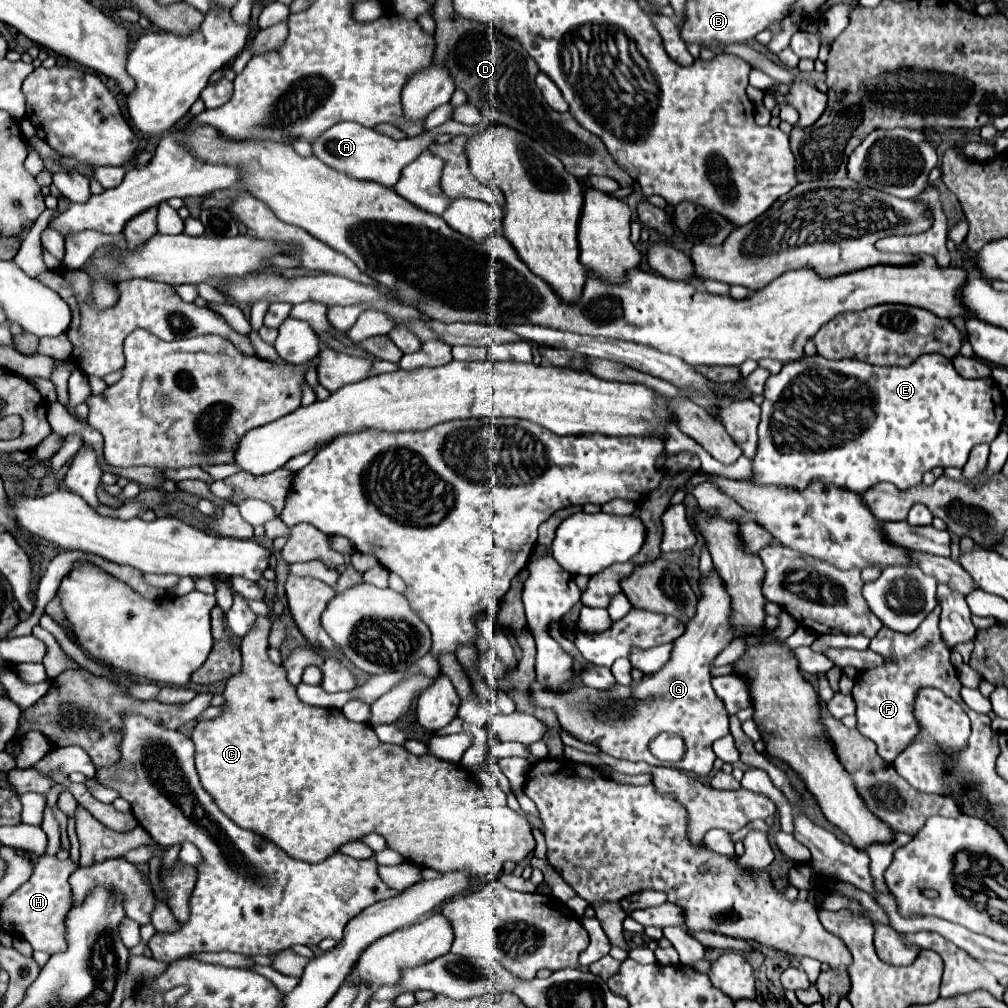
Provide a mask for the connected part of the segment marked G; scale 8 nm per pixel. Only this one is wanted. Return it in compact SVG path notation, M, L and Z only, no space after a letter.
M716 572L700 582L702 598L698 602L696 616L688 622L686 634L674 642L674 652L670 662L658 672L644 674L640 682L632 686L612 688L610 692L600 692L588 686L570 686L566 692L546 692L536 682L532 684L530 698L540 708L554 708L560 726L582 742L596 744L602 752L632 760L648 762L654 766L666 766L656 756L652 756L648 744L660 732L678 734L686 744L686 754L680 762L670 764L684 772L706 776L712 770L716 754L712 752L714 740L728 734L728 714L722 700L712 690L710 666L714 658L730 644L730 596L726 594L724 582Z

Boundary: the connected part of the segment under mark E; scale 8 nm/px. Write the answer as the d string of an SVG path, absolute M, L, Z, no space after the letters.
M922 354L922 356L918 356L918 360L914 364L906 366L906 368L898 368L898 366L878 368L878 366L872 366L872 364L866 364L866 362L860 362L860 360L850 360L850 358L846 358L846 360L826 360L822 356L804 356L802 360L784 364L780 374L770 376L768 382L766 382L764 402L762 402L762 422L758 426L760 442L758 442L758 452L756 452L754 460L752 460L756 478L752 482L804 488L812 478L820 478L820 480L826 480L826 482L832 482L832 484L838 484L838 486L848 486L850 490L854 490L858 494L866 492L868 488L872 488L876 484L882 484L882 482L890 482L890 484L906 490L910 486L920 484L922 474L936 468L936 466L964 468L964 464L968 460L968 454L976 444L980 444L980 442L990 444L998 436L1000 426L1002 426L1004 418L1006 418L1006 410L1004 410L1004 404L1002 404L1004 398L1002 396L1004 394L1002 394L1000 386L992 378L966 380L954 370L952 360L942 356L942 354Z

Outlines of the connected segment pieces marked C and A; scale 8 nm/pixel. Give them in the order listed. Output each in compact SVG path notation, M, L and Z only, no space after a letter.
M258 616L256 628L242 638L242 672L228 678L226 682L226 690L224 690L224 704L222 704L222 714L218 718L212 720L202 720L196 724L194 732L192 732L192 742L196 744L196 770L200 776L200 782L204 786L204 790L216 800L218 808L238 826L252 830L260 836L264 836L266 840L274 842L276 846L280 846L288 856L304 860L304 862L322 862L324 858L328 858L330 854L338 852L338 848L346 842L358 840L370 832L376 832L380 836L384 836L388 848L396 850L398 854L402 854L410 864L422 866L422 868L434 868L438 872L466 872L468 876L486 876L492 874L496 876L498 872L502 872L504 862L520 862L524 860L536 846L530 824L526 818L518 816L514 810L510 810L508 806L504 808L496 808L488 802L486 798L486 790L480 784L480 798L478 798L478 784L474 780L474 776L468 774L468 770L460 770L456 764L452 762L444 762L438 760L430 754L424 756L414 756L410 754L404 746L396 746L396 744L384 744L378 740L376 732L372 730L372 726L368 724L356 724L350 722L340 710L336 708L320 708L320 706L310 706L304 704L298 696L296 696L296 686L288 684L286 680L286 672L282 672L282 666L272 664L266 650L268 650L268 634L270 634L270 620L266 616Z
M455 120L447 121L439 127L426 132L424 135L416 136L416 138L404 138L404 140L392 140L390 136L384 136L384 134L378 134L376 130L370 130L370 128L364 128L356 122L338 122L334 124L332 128L328 128L326 132L322 132L318 136L318 140L312 142L312 152L316 158L320 158L324 164L340 170L340 172L346 172L350 176L356 176L358 180L372 180L372 182L378 182L382 186L388 186L392 188L398 178L400 178L400 172L402 168L412 162L418 154L422 154L426 150L426 146L435 142L434 138L436 134L450 134L466 135L468 137L480 133L485 127L480 125L468 126L463 125Z

